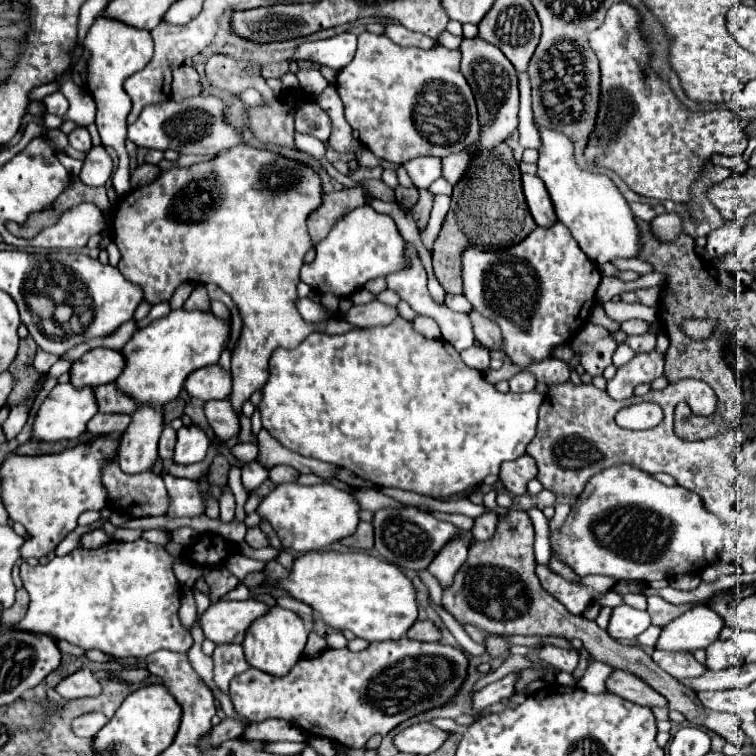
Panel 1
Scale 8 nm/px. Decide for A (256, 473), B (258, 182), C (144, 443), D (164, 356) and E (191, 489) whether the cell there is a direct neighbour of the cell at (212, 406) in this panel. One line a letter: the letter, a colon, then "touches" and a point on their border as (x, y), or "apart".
A: apart
B: touches (231, 408)
C: apart
D: apart
E: apart

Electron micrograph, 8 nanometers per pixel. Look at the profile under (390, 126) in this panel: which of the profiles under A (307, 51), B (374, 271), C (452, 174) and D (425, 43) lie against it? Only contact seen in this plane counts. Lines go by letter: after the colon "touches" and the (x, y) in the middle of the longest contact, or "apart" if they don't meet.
A: touches (354, 55)
B: apart
C: touches (456, 154)
D: touches (407, 47)

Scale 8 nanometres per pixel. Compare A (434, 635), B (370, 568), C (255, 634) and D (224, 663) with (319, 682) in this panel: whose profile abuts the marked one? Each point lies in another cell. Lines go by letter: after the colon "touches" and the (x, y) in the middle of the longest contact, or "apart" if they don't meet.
A: touches (421, 641)
B: touches (388, 639)
C: touches (271, 673)
D: touches (234, 677)

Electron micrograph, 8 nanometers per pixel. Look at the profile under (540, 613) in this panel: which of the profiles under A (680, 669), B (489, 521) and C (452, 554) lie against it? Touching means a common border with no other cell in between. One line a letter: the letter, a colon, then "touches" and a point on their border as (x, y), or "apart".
A: touches (662, 668)
B: touches (492, 536)
C: touches (459, 569)

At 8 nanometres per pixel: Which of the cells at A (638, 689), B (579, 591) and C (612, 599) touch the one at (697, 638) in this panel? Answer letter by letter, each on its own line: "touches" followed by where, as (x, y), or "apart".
A: apart
B: apart
C: apart

